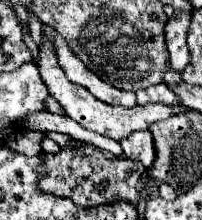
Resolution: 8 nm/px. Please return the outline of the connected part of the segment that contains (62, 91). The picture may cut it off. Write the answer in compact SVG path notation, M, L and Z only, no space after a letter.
M45 40L41 42L41 50L39 50L39 72L41 72L43 82L51 90L51 96L61 104L61 108L65 110L65 114L69 118L75 118L75 122L79 122L83 128L99 132L99 134L103 134L107 138L113 138L113 140L121 140L121 138L125 138L127 134L131 134L135 130L149 128L153 122L159 122L163 118L169 118L169 116L175 116L179 112L185 112L185 106L181 106L181 104L179 106L163 106L163 104L141 106L141 104L137 104L133 108L121 108L121 106L109 106L105 102L99 102L93 94L89 94L87 88L71 84L67 80L65 72L57 64L57 56L55 56L53 48Z

